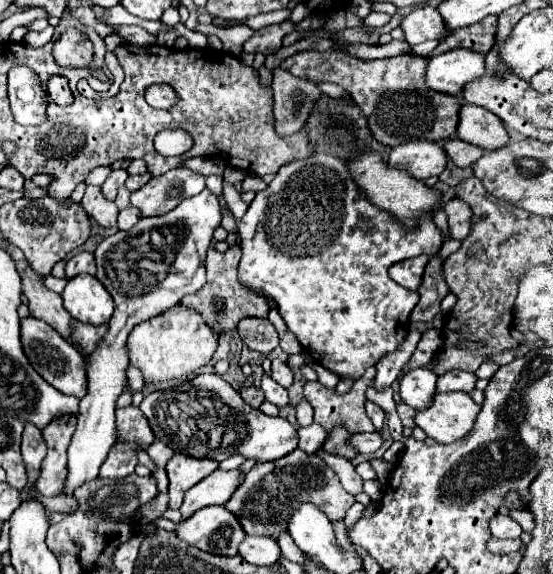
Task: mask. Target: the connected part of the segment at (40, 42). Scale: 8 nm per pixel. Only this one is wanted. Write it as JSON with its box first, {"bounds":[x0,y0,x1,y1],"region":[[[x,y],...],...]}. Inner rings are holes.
{"bounds":[24,26,54,48],"region":[[[48,26],[46,30],[42,30],[42,32],[28,32],[26,36],[24,36],[24,44],[26,46],[32,46],[32,48],[42,48],[42,46],[46,46],[50,40],[52,40],[52,36],[54,36],[54,28],[52,26]]]}

